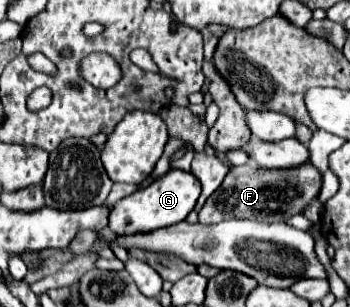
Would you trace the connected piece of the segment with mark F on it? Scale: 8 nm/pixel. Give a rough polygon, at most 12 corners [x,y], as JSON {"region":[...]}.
{"region":[[312,162],[232,166],[198,212],[204,226],[286,222],[320,194]]}

